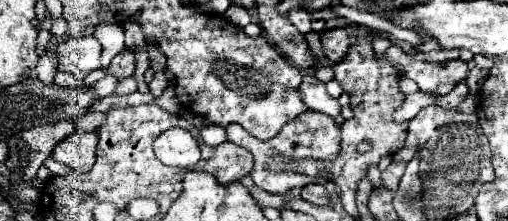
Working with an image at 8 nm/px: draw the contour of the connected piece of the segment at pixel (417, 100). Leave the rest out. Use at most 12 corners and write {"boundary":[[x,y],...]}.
{"boundary":[[436,93],[408,95],[394,119],[408,121],[426,105],[436,105]]}

